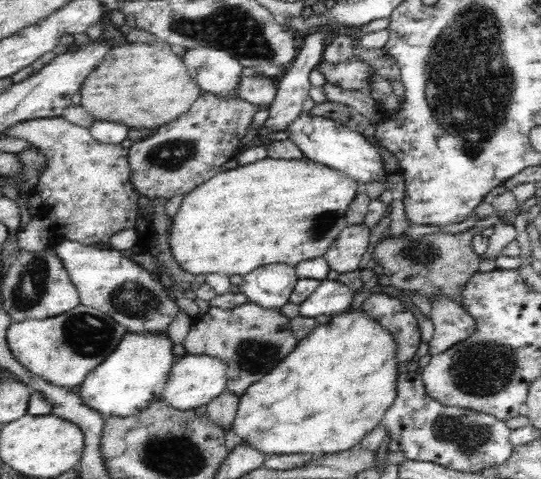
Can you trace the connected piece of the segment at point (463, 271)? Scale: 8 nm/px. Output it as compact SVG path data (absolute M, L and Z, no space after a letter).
M494 208L492 214L479 219L471 229L457 234L435 232L416 239L404 233L397 237L388 235L375 246L372 259L383 267L384 274L390 277L390 285L396 289L418 292L429 298L447 296L460 303L462 287L474 273L479 272L480 256L472 248L473 236L487 227L498 225L498 212Z

